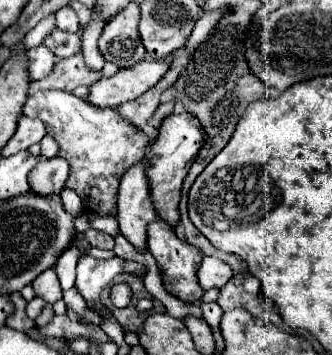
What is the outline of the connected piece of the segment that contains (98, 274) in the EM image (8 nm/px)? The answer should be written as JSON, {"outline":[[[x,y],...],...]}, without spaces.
{"outline":[[[87,254],[77,262],[75,288],[85,298],[85,302],[93,302],[97,306],[97,312],[103,318],[111,318],[113,314],[107,310],[107,306],[103,306],[101,292],[103,288],[111,286],[113,278],[121,272],[125,272],[125,260],[119,256],[109,260],[97,260],[91,254]]]}

